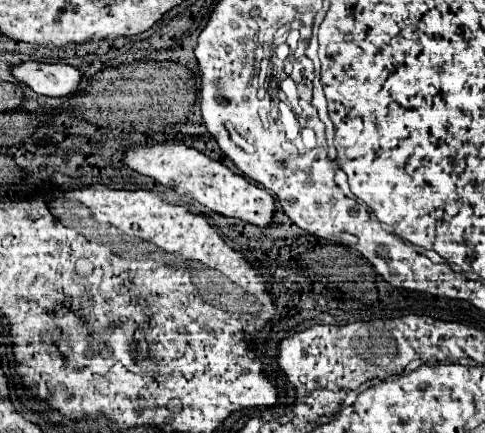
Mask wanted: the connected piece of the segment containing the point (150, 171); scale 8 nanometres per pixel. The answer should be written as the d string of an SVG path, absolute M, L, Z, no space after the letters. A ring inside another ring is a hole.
M160 143L152 147L130 147L124 151L124 165L138 171L140 175L148 175L158 183L178 191L180 195L188 195L204 207L220 213L224 217L236 217L246 223L266 227L274 215L274 199L268 191L252 185L242 175L232 173L226 165L212 161L204 153L186 147L184 143Z

